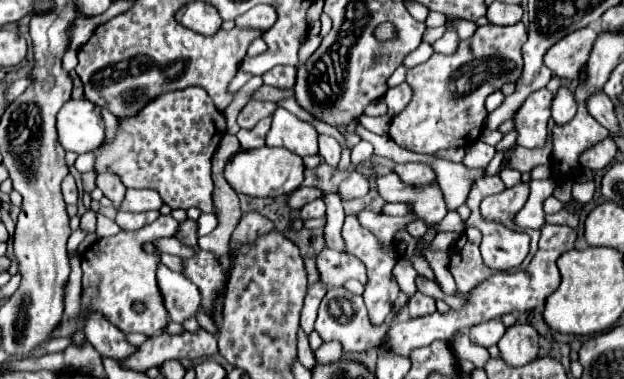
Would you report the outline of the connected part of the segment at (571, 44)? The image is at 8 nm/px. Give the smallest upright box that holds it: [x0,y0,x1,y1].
[543,26,597,80]

